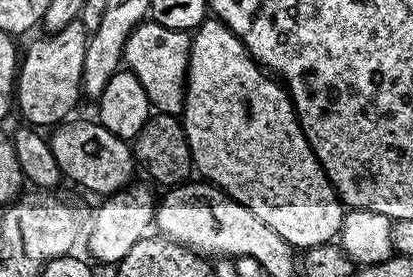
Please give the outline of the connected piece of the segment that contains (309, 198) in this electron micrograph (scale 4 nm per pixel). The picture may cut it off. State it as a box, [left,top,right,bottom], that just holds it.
[183,17,346,249]

